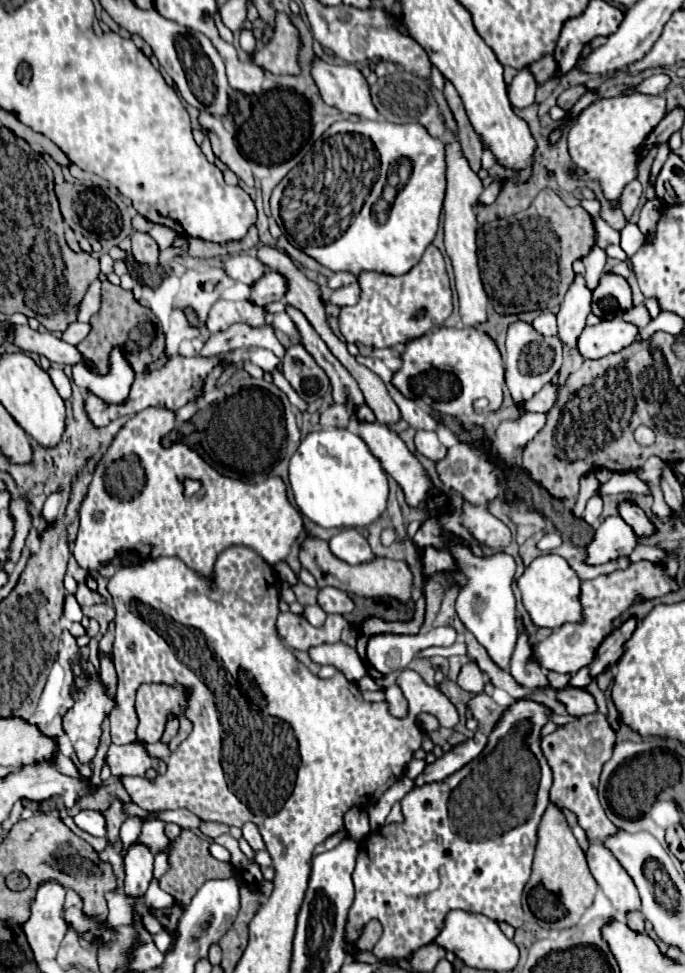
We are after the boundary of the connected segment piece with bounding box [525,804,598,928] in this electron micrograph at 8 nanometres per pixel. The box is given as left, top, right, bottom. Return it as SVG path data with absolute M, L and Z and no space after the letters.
M550 804L542 816L542 822L538 826L538 846L535 848L532 871L528 882L525 885L525 893L529 893L534 888L544 888L549 892L558 894L559 898L564 898L564 906L568 906L568 918L560 922L560 926L574 926L578 924L580 916L588 910L588 906L594 902L594 894L598 890L596 880L592 878L586 856L582 848L578 846L564 812Z

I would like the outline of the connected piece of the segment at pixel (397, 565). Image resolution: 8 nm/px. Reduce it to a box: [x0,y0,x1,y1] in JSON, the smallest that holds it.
[300,538,416,606]

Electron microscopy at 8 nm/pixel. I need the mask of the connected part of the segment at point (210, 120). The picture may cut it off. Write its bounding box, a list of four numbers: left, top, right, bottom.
[200,112,254,186]

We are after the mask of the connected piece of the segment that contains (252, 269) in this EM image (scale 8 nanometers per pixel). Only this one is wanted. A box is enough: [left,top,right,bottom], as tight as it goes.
[226,256,266,286]

